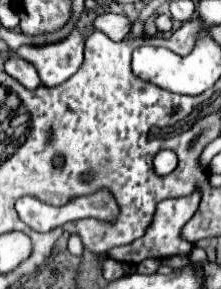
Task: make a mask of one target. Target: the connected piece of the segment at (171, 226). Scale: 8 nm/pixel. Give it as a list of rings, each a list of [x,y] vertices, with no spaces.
[[[193,192],[189,196],[181,196],[181,198],[169,198],[169,200],[161,200],[157,206],[157,212],[153,216],[153,222],[146,230],[145,236],[135,240],[129,246],[117,246],[111,252],[107,252],[109,258],[119,260],[119,262],[127,262],[127,264],[139,264],[145,258],[167,258],[167,256],[177,256],[177,254],[189,254],[189,250],[193,248],[189,242],[185,242],[179,232],[183,228],[185,222],[191,220],[191,216],[197,212],[201,202],[201,194]]]

